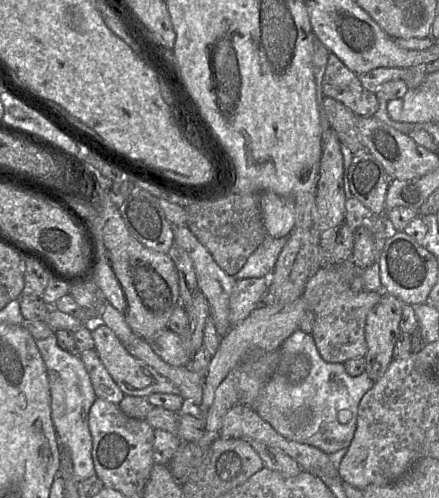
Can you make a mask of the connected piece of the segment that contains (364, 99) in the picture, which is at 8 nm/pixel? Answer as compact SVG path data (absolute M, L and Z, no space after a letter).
M330 52L322 81L322 92L326 97L341 102L359 117L370 117L379 108L375 93L366 90L357 75Z

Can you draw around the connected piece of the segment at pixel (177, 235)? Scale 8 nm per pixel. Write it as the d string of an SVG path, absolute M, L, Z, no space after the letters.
M173 226L174 243L190 256L200 291L210 305L210 318L216 331L223 337L231 329L229 322L229 302L235 279L226 274L215 262L187 226Z

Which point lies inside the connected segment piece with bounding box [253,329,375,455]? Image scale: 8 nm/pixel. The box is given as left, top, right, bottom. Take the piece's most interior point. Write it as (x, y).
(322, 410)

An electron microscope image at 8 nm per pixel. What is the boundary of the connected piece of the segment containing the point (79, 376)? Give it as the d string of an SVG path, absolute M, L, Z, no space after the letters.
M55 331L47 338L37 340L36 345L47 369L51 395L51 418L60 448L69 452L74 477L77 482L82 482L96 475L91 456L92 437L89 429L89 412L97 397L82 360L58 346Z

